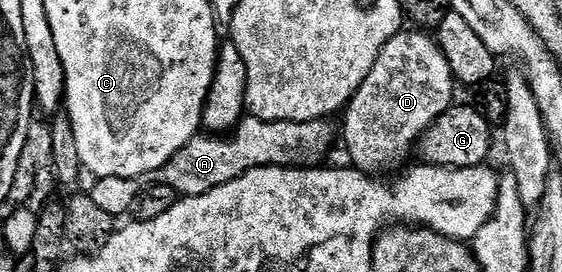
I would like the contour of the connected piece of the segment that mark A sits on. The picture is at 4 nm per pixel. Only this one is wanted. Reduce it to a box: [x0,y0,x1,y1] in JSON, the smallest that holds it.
[156,117,333,196]

